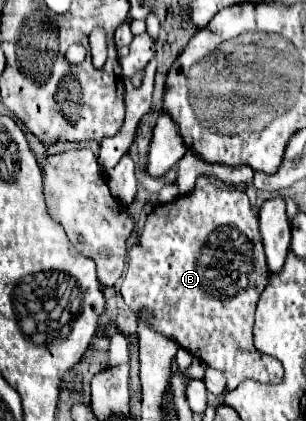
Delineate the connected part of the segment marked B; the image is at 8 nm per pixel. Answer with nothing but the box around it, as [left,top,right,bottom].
[121,178,283,390]

